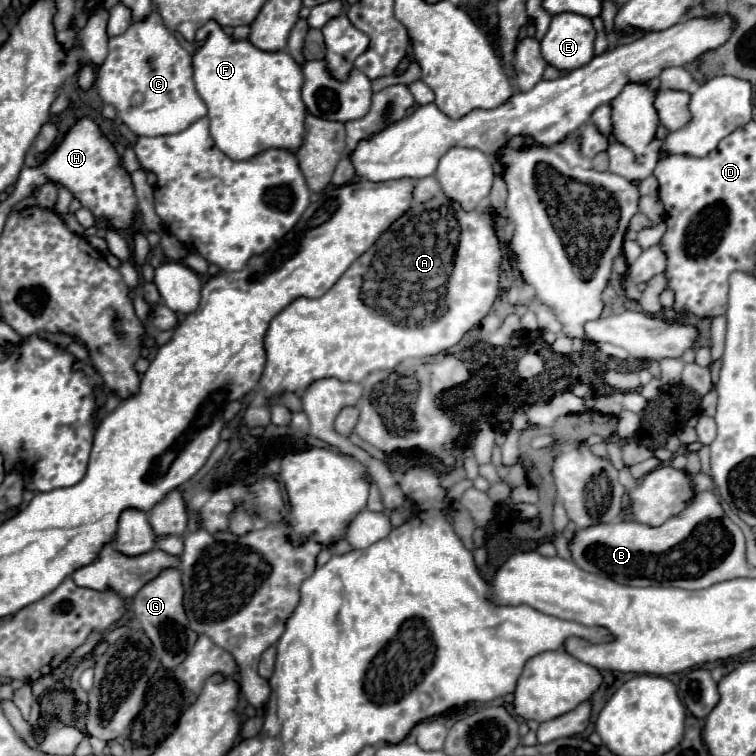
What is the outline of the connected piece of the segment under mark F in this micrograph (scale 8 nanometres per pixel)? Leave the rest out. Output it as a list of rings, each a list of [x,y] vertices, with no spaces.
[[[210,20],[206,26],[202,26],[196,34],[196,40],[204,40],[204,46],[196,50],[194,54],[194,82],[196,90],[202,96],[204,104],[208,106],[208,118],[210,118],[210,134],[214,144],[228,154],[228,158],[236,162],[244,162],[248,158],[254,158],[256,154],[280,148],[296,154],[302,142],[304,134],[304,118],[306,108],[300,98],[300,90],[304,84],[304,76],[300,66],[294,62],[294,58],[288,52],[262,52],[254,48],[248,40],[236,42],[232,36],[224,34],[224,30]]]

